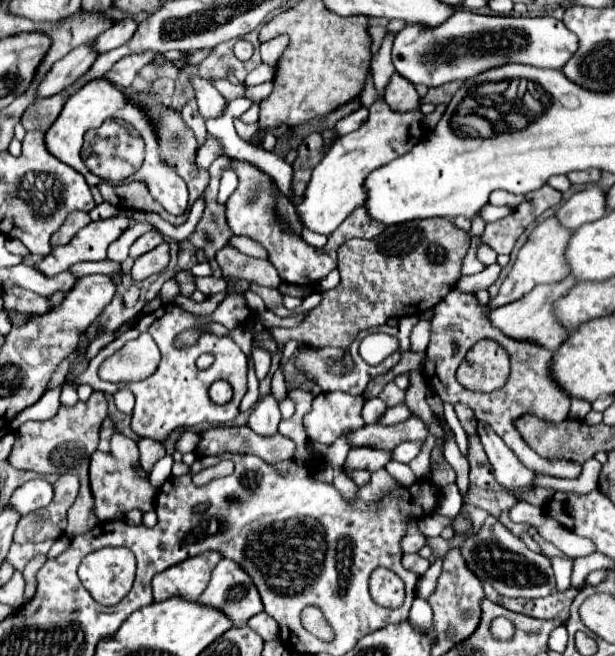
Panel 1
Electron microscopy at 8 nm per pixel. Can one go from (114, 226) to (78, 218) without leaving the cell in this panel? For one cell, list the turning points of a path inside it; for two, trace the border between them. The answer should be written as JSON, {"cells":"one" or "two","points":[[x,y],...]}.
{"cells":"two","points":[[52,248],[69,243],[86,224],[90,223],[90,220]]}

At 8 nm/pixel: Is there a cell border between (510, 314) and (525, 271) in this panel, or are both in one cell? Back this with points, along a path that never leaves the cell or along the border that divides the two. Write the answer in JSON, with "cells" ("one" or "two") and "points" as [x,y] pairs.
{"cells":"two","points":[[488,311],[504,307],[509,303],[513,303],[513,301],[517,301],[517,299],[521,299],[521,297],[526,297],[537,285],[550,284]]}

